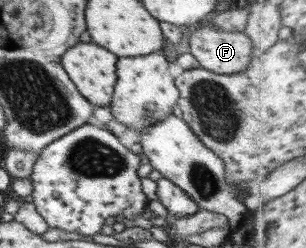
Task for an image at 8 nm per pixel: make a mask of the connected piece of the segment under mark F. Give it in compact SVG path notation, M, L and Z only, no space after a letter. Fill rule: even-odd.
M205 21L191 29L188 52L200 68L214 74L242 72L250 62L252 43L243 32L218 30Z

